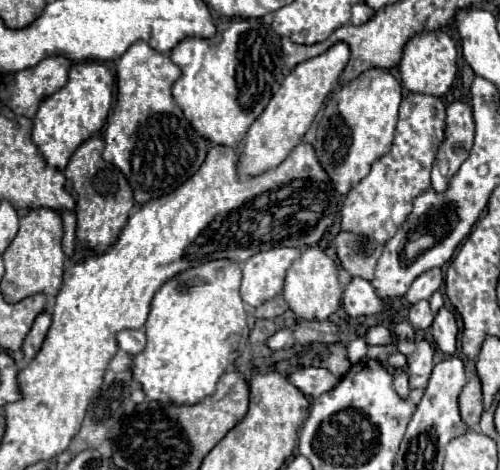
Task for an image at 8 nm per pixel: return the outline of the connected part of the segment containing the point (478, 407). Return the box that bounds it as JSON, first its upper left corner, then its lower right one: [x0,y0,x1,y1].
[459,378,483,428]

